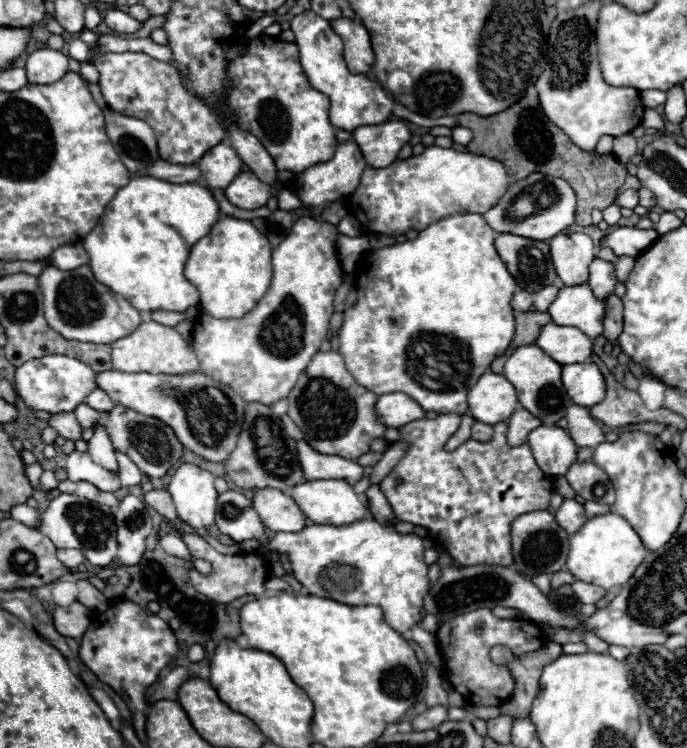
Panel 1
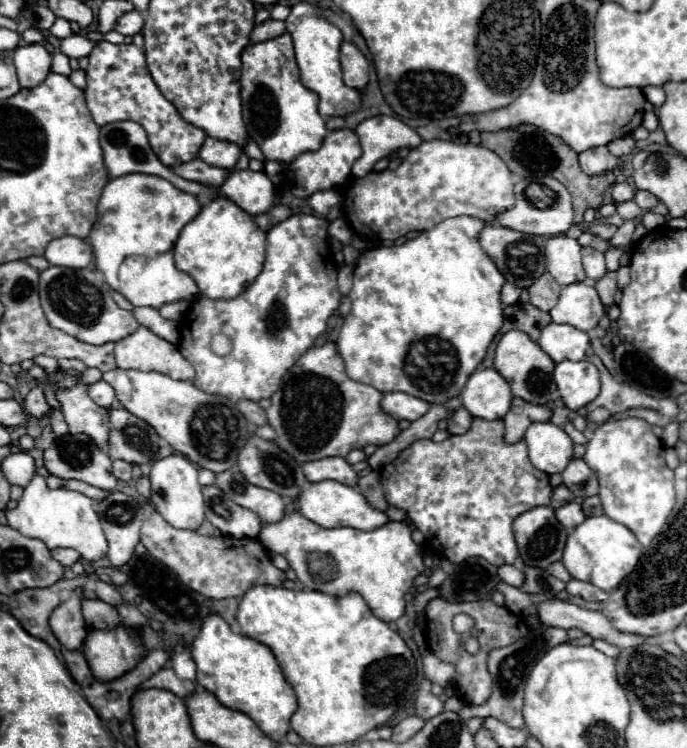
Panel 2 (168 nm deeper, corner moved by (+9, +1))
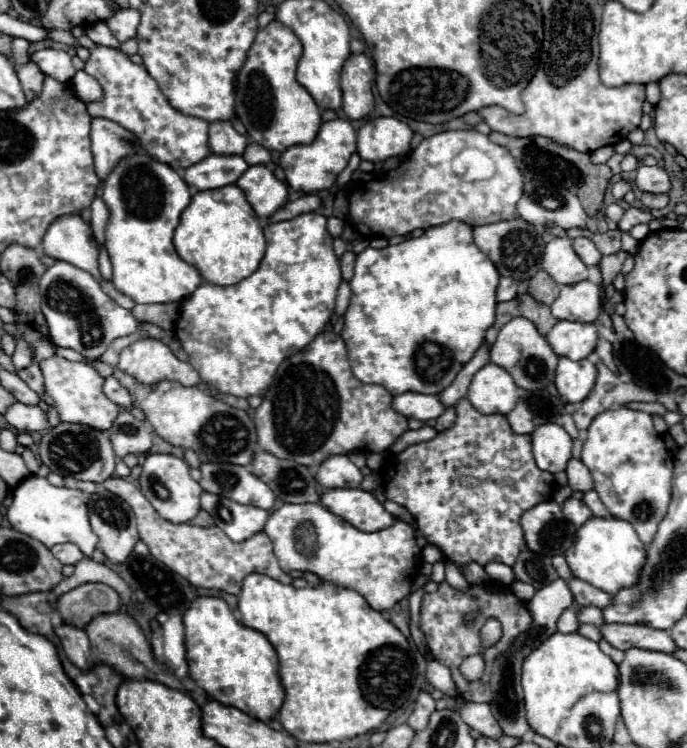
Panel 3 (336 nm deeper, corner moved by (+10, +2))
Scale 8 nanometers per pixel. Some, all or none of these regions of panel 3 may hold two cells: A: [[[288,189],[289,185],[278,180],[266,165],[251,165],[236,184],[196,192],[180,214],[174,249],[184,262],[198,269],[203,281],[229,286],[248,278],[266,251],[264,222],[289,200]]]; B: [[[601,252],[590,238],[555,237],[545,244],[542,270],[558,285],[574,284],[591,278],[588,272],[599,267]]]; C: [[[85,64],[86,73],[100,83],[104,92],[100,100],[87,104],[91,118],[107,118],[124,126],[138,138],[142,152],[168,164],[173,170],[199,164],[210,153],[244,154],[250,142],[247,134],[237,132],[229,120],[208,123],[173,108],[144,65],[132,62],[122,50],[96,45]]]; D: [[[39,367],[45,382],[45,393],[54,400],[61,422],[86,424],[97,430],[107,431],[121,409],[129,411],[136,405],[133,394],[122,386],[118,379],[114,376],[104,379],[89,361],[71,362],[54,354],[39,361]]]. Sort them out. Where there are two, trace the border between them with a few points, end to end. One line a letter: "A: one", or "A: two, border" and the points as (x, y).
A: two, border (236, 183), (245, 195), (245, 199), (251, 205), (253, 212), (263, 222)
B: two, border (572, 239), (571, 246), (573, 251), (591, 268)
C: two, border (209, 123), (207, 135), (211, 152)
D: two, border (105, 379), (102, 385), (103, 392), (121, 408)

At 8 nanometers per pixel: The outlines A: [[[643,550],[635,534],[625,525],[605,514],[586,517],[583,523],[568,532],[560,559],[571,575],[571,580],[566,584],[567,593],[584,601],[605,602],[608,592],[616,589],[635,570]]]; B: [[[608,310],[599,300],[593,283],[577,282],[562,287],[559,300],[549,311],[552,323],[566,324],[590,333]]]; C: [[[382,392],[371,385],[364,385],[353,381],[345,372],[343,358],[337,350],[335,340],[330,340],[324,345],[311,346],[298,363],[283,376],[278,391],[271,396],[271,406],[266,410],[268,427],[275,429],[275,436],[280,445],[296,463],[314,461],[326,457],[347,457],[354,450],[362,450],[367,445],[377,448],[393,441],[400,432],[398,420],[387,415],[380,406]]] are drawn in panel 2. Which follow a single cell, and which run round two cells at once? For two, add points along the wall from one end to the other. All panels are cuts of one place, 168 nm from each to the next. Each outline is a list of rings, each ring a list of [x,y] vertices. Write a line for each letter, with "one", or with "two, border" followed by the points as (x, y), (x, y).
A: two, border (571, 578), (588, 581), (607, 592)
B: one
C: one

